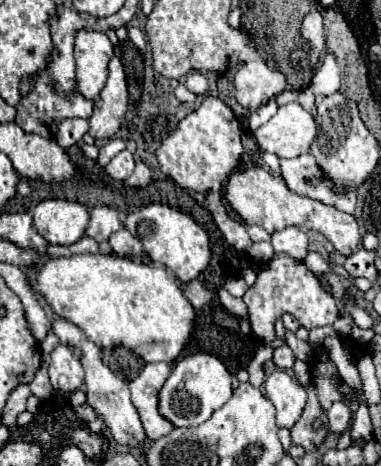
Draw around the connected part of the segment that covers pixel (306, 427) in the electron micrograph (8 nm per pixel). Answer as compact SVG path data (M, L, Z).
M310 384L306 390L308 390L306 408L304 408L300 420L290 428L290 432L292 432L292 442L296 446L314 450L316 446L320 446L324 442L330 428L328 428L328 416L326 416L326 412L322 412L322 408L318 404L316 388Z

